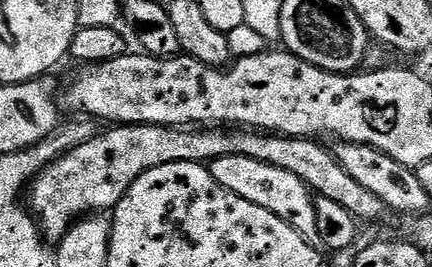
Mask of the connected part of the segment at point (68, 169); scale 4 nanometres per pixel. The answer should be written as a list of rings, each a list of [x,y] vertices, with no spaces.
[[[116,125],[109,133],[94,135],[91,140],[84,141],[81,145],[76,145],[68,153],[63,153],[58,160],[48,164],[35,179],[30,182],[30,188],[26,193],[26,205],[33,217],[36,218],[41,234],[45,241],[49,243],[59,243],[68,233],[71,225],[75,225],[81,217],[99,214],[101,211],[111,211],[126,195],[128,188],[146,171],[154,167],[162,167],[166,163],[186,163],[187,161],[199,161],[210,163],[219,157],[226,155],[246,155],[250,159],[258,159],[258,163],[270,163],[270,167],[282,167],[282,171],[290,171],[290,175],[298,175],[308,184],[317,198],[325,197],[331,202],[338,203],[350,215],[356,218],[357,222],[380,221],[386,214],[386,206],[374,191],[367,187],[362,187],[338,163],[335,152],[331,148],[320,145],[319,140],[311,137],[284,137],[280,133],[265,133],[255,129],[245,129],[243,127],[173,127],[171,125]]]

